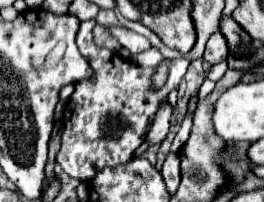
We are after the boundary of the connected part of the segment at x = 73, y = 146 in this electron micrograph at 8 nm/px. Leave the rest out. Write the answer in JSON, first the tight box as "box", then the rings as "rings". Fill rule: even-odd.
{"box":[56,20,184,180],"rings":[[[94,20],[82,22],[76,44],[82,56],[90,62],[94,68],[94,78],[76,82],[74,92],[66,102],[64,108],[64,130],[62,130],[62,148],[56,156],[56,162],[62,166],[62,170],[76,178],[76,180],[92,180],[98,170],[110,166],[125,164],[134,156],[134,150],[144,142],[152,120],[160,108],[160,102],[168,98],[172,90],[178,88],[184,70],[170,68],[170,76],[164,88],[152,90],[152,74],[154,68],[142,68],[130,60],[126,60],[122,54],[98,48],[92,42],[92,28]],[[162,94],[162,96],[150,96]]]}

